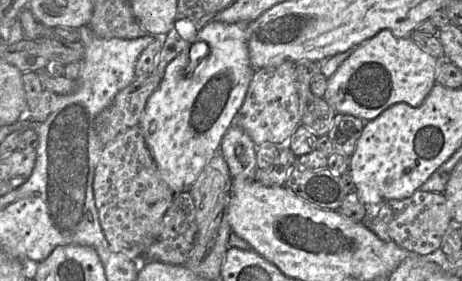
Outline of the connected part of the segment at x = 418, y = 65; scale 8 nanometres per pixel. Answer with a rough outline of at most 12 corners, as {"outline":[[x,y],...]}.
{"outline":[[389,30],[353,47],[322,98],[365,122],[420,106],[439,61]]}

